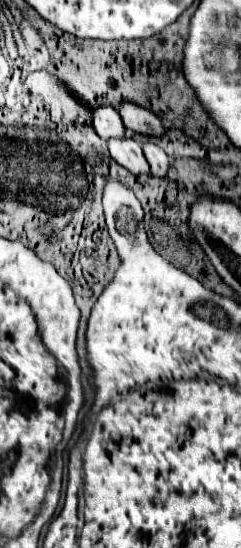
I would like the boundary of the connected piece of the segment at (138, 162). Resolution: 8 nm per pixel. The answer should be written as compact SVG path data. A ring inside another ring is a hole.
M124 135L124 139L108 139L108 151L114 161L130 169L132 173L148 173L148 161L142 153L142 147L138 141L132 139L132 135Z

